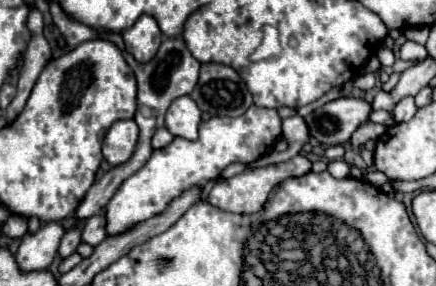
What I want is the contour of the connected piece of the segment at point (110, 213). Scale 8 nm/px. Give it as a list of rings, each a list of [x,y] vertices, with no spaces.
[[[251,106],[247,114],[239,118],[211,118],[207,122],[201,122],[199,126],[199,138],[195,142],[189,142],[185,138],[175,138],[169,146],[163,150],[155,150],[151,158],[145,162],[143,168],[139,168],[135,174],[131,174],[113,194],[105,208],[107,218],[107,234],[123,234],[131,230],[131,226],[153,218],[161,214],[169,202],[183,192],[191,188],[203,188],[207,182],[215,180],[229,164],[241,162],[249,164],[263,156],[267,150],[273,148],[275,140],[281,136],[281,118],[277,110],[269,108],[257,108]]]

